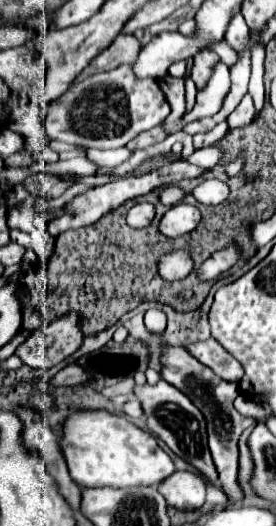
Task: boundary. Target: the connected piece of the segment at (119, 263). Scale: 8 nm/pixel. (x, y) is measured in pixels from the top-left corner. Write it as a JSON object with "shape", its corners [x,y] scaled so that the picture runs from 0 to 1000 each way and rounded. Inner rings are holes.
{"shape":[[[540,365],[525,373],[504,373],[489,380],[460,380],[453,388],[438,388],[417,403],[395,403],[388,411],[373,411],[373,418],[344,422],[344,426],[322,426],[322,430],[301,430],[301,433],[272,433],[272,468],[257,468],[257,460],[243,464],[243,452],[236,460],[221,464],[214,471],[214,498],[199,494],[192,502],[178,498],[178,555],[156,563],[156,567],[98,567],[83,570],[83,608],[127,616],[127,624],[156,624],[170,612],[156,608],[156,597],[178,597],[178,612],[199,612],[214,608],[214,601],[243,597],[243,593],[279,593],[286,597],[286,620],[301,624],[301,635],[308,639],[344,639],[351,631],[373,631],[388,624],[402,624],[446,597],[475,593],[482,586],[496,586],[511,574],[540,574],[540,570],[562,570],[562,574],[591,574],[591,578],[612,578],[627,589],[641,593],[699,593],[714,589],[750,555],[757,555],[757,540],[728,540],[714,532],[714,517],[699,513],[670,532],[649,532],[649,536],[612,536],[612,532],[591,532],[569,517],[569,502],[576,502],[576,490],[620,475],[641,475],[641,471],[598,471],[598,449],[569,437],[576,430],[576,418],[583,411],[598,407],[598,392],[576,384],[576,365]],[[511,380],[533,380],[562,392],[569,407],[562,407],[562,418],[525,430],[525,433],[475,433],[460,422],[453,422],[453,407],[460,399],[482,392],[482,384],[511,384]],[[670,548],[692,548],[707,555],[699,570],[685,574],[656,574],[634,567],[634,559],[649,551],[670,551]]]}

